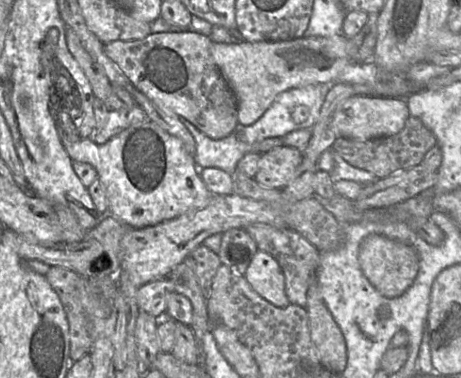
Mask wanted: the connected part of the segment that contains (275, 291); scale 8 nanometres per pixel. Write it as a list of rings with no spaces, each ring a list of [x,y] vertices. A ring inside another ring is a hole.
[[[259,251],[251,260],[244,277],[251,287],[265,300],[277,307],[288,307],[283,271],[270,254]]]

